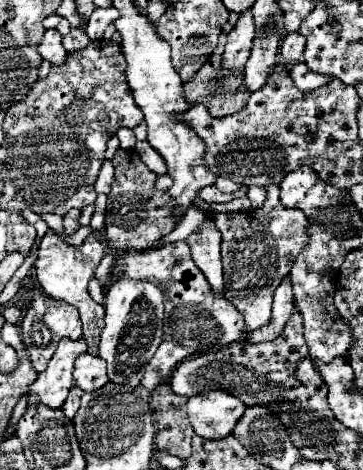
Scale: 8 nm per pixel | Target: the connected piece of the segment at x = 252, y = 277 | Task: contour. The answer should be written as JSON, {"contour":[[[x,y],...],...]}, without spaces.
{"contour":[[[277,185],[267,187],[267,201],[265,201],[263,207],[243,211],[243,213],[219,213],[219,215],[213,215],[213,221],[223,235],[221,257],[223,257],[223,275],[225,275],[225,299],[231,301],[243,313],[247,331],[255,331],[255,329],[263,327],[265,323],[269,323],[273,291],[277,289],[279,281],[283,281],[289,275],[293,259],[305,247],[309,221],[305,219],[303,211],[287,209],[287,207],[281,205]]]}

